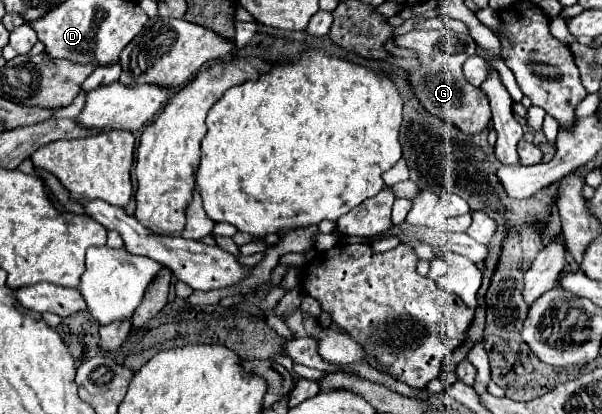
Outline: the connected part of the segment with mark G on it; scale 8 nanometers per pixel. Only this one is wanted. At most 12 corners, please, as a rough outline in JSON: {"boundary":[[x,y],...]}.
{"boundary":[[412,29],[416,97],[468,135],[490,123],[488,99],[462,75],[472,37]]}

